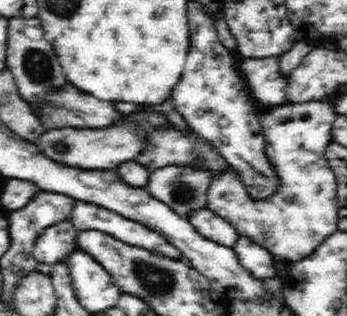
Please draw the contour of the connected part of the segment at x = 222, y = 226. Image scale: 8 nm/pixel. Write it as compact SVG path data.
M207 207L194 209L192 213L184 216L193 224L198 234L205 236L206 239L214 240L216 243L231 248L234 241L238 239L237 229Z

